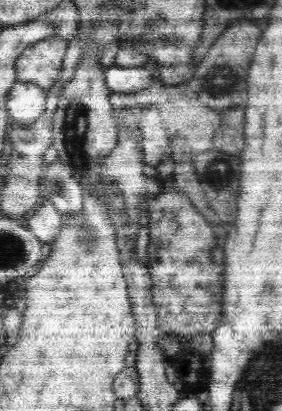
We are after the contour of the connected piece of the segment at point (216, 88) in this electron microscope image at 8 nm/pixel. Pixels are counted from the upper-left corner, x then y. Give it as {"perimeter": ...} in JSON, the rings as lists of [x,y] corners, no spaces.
{"perimeter":[[[234,20],[220,34],[220,38],[210,46],[210,50],[204,55],[190,80],[185,80],[184,84],[166,85],[166,88],[161,88],[162,83],[157,80],[153,81],[146,90],[140,90],[140,92],[130,92],[130,94],[113,92],[110,94],[110,103],[116,108],[124,108],[124,104],[132,104],[132,107],[139,108],[152,104],[161,110],[162,100],[168,100],[170,94],[182,94],[190,100],[200,100],[202,105],[223,113],[225,110],[238,107],[246,102],[247,76],[258,40],[260,40],[260,32],[256,23],[250,20]]]}

